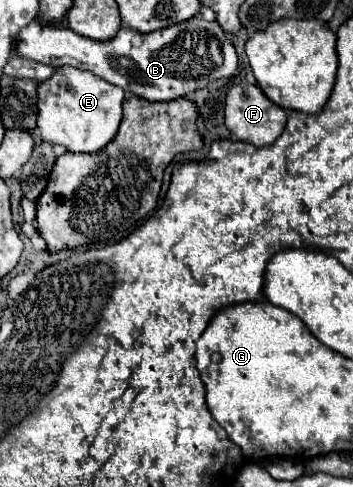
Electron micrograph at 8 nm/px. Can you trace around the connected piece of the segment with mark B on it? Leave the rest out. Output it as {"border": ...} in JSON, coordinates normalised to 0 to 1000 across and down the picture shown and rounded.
{"border":[[[569,33],[535,37],[496,53],[439,62],[422,70],[343,57],[314,86],[275,86],[212,70],[178,53],[116,57],[105,41],[71,53],[48,74],[48,111],[144,136],[212,136],[252,144],[292,164],[343,177],[365,197],[428,209],[479,209],[524,201],[541,189],[581,181],[603,164],[654,160],[671,148],[671,107],[654,78],[615,45],[575,41]]]}

